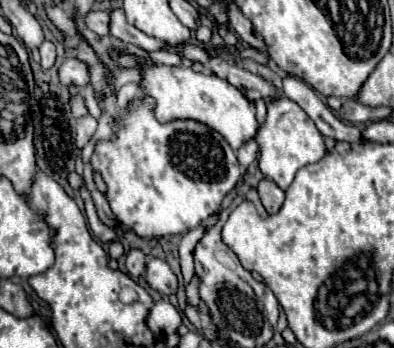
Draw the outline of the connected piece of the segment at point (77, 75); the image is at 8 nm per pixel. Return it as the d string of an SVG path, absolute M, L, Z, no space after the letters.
M64 59L64 63L58 67L58 77L64 87L78 85L84 89L88 85L88 69L84 69L84 65L80 65L76 59Z

